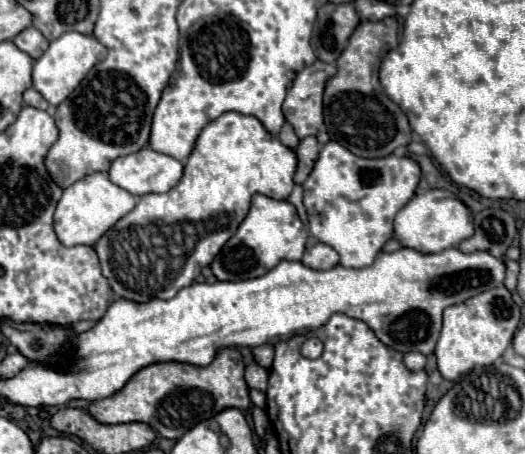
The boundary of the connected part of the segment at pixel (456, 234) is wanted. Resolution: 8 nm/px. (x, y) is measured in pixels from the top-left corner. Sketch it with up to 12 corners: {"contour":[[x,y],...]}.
{"contour":[[446,190],[416,194],[394,238],[422,254],[474,234],[468,208]]}

